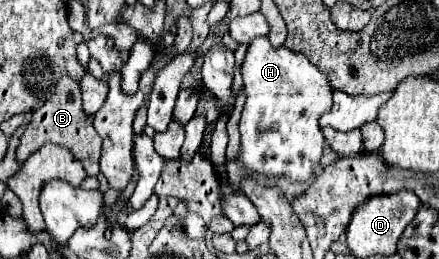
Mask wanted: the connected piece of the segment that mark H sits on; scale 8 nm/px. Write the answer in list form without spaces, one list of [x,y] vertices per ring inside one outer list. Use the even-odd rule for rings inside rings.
[[[257,38],[249,46],[241,74],[245,106],[239,120],[241,146],[235,158],[237,164],[251,176],[289,178],[295,184],[311,180],[325,146],[319,118],[333,106],[329,78],[303,54],[273,48],[267,38]]]

